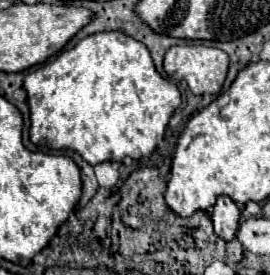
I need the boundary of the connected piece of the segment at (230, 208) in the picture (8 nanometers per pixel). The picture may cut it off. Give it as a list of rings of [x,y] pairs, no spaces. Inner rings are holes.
[[[220,196],[214,210],[212,210],[212,222],[214,222],[214,232],[222,240],[230,242],[236,236],[238,224],[240,224],[238,206],[228,196]]]

